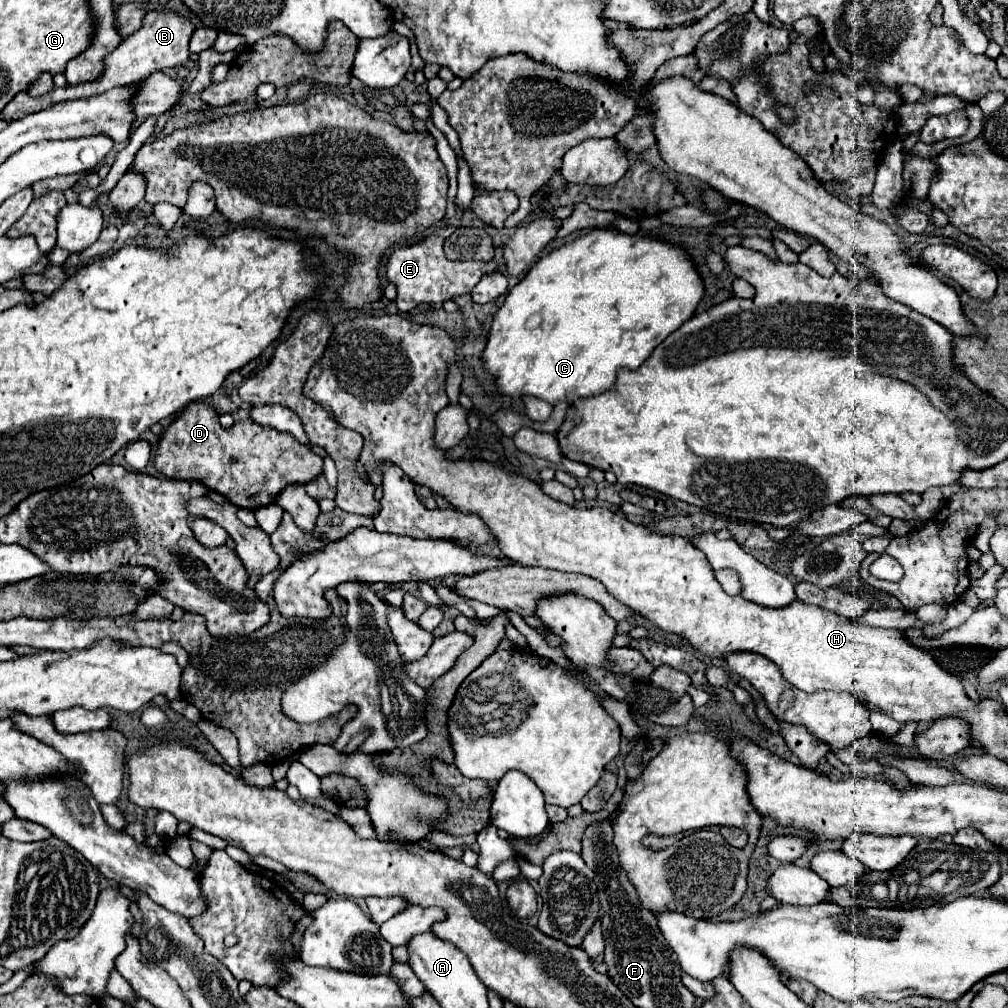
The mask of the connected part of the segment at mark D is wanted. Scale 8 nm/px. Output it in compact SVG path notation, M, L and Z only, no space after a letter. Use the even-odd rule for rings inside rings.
M205 401L189 403L173 419L173 423L167 427L167 431L159 439L157 453L153 457L153 465L155 465L155 469L159 473L163 473L169 479L199 481L205 487L209 487L211 491L227 497L229 503L233 503L235 507L243 507L243 509L251 509L251 511L259 509L259 505L265 507L265 505L275 503L277 495L285 487L289 487L289 485L305 485L305 483L313 481L315 477L319 477L323 473L323 457L319 457L309 447L305 447L299 441L295 441L295 437L291 437L289 433L277 431L273 427L257 425L251 419L241 419L233 427L225 429L219 423L217 411Z

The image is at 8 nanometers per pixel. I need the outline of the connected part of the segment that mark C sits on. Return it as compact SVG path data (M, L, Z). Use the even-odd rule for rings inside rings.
M591 229L589 233L577 237L571 243L565 243L557 249L553 249L551 253L543 255L531 269L529 273L509 291L505 303L499 307L491 331L489 331L489 339L487 339L487 347L483 351L483 363L485 369L495 377L497 387L513 397L521 397L521 395L535 395L539 399L545 399L549 403L557 403L563 399L581 399L581 397L591 397L597 393L603 393L605 389L609 389L615 383L617 377L617 369L625 367L625 369L637 369L651 353L653 349L663 343L673 331L677 331L687 319L691 319L695 315L697 305L701 303L705 295L705 285L701 275L697 273L691 257L681 249L675 247L667 241L661 239L653 239L653 237L635 237L635 235L623 235L623 233L615 233L611 229Z

